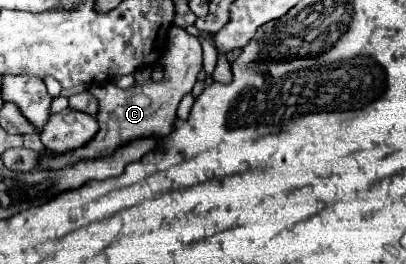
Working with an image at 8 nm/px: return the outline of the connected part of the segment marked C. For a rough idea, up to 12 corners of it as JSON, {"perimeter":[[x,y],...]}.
{"perimeter":[[172,27],[164,79],[90,85],[100,131],[88,145],[40,153],[36,169],[104,157],[132,137],[172,131],[202,67],[200,37]]}

